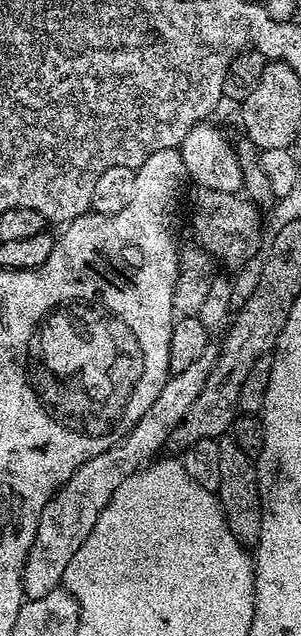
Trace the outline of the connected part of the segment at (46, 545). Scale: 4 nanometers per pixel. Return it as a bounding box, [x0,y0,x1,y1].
[23,350,216,600]

